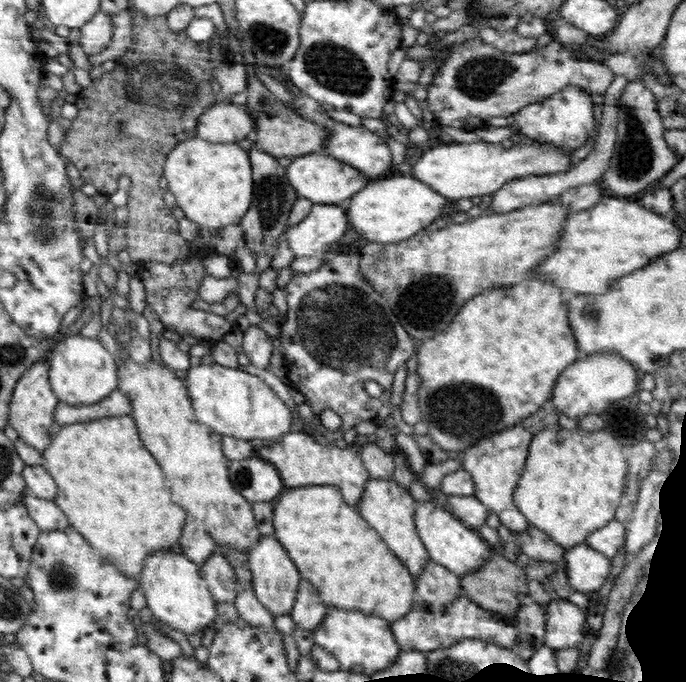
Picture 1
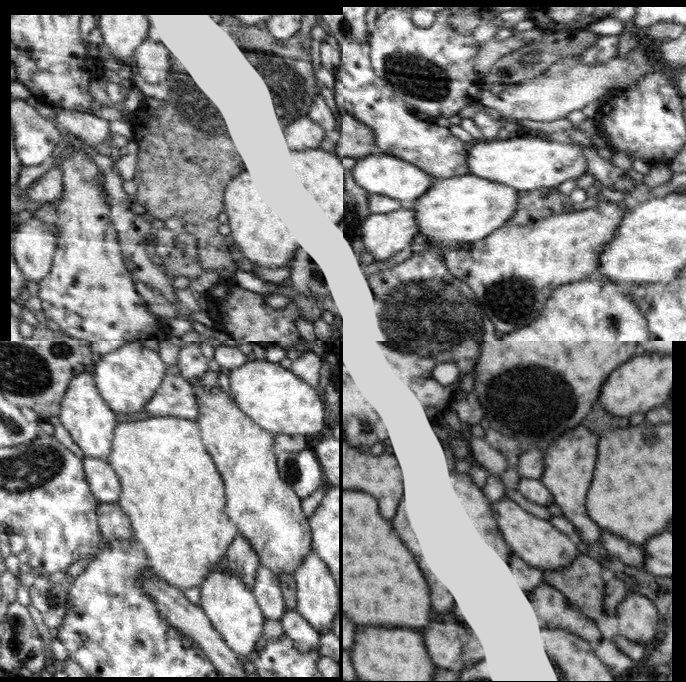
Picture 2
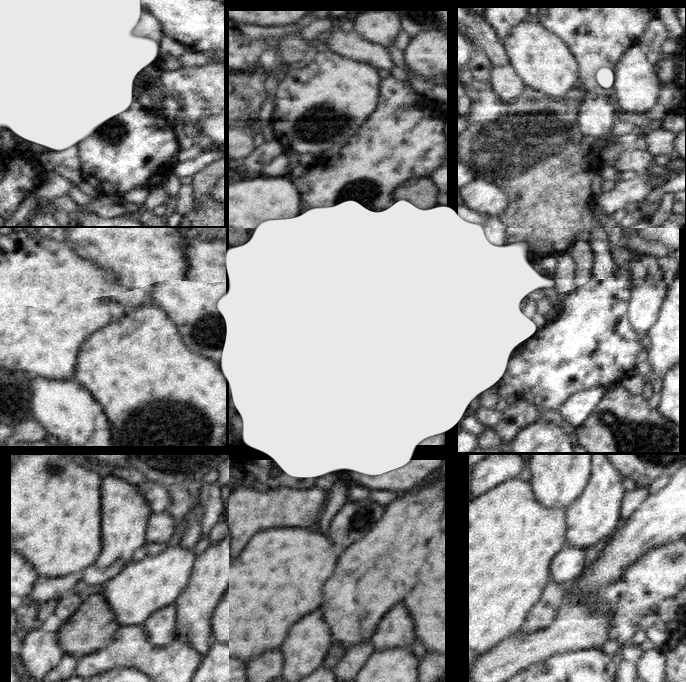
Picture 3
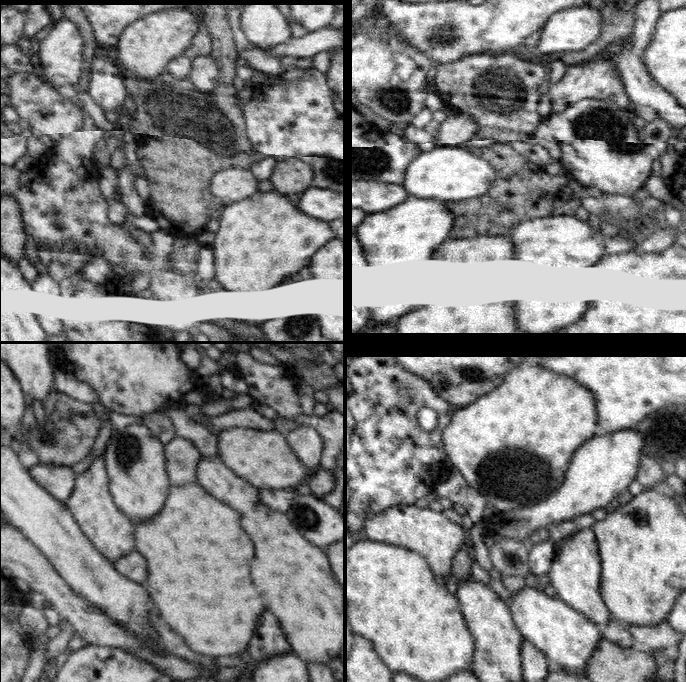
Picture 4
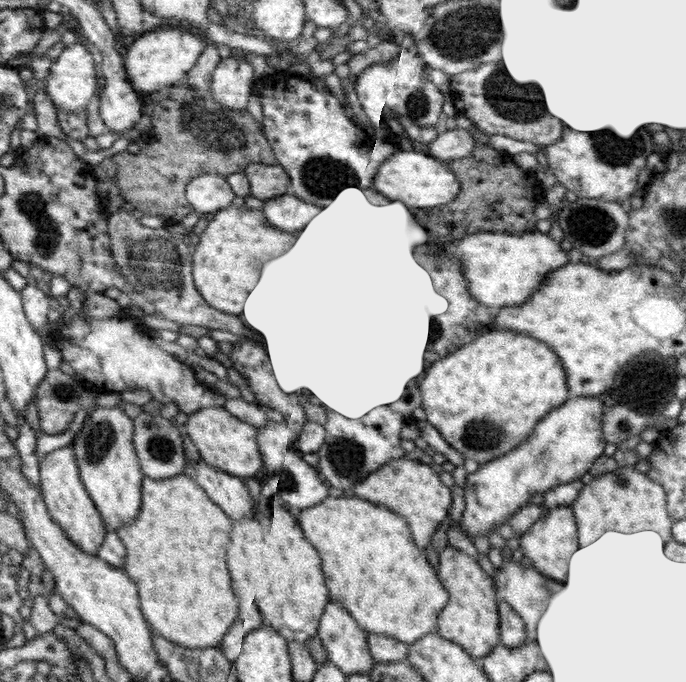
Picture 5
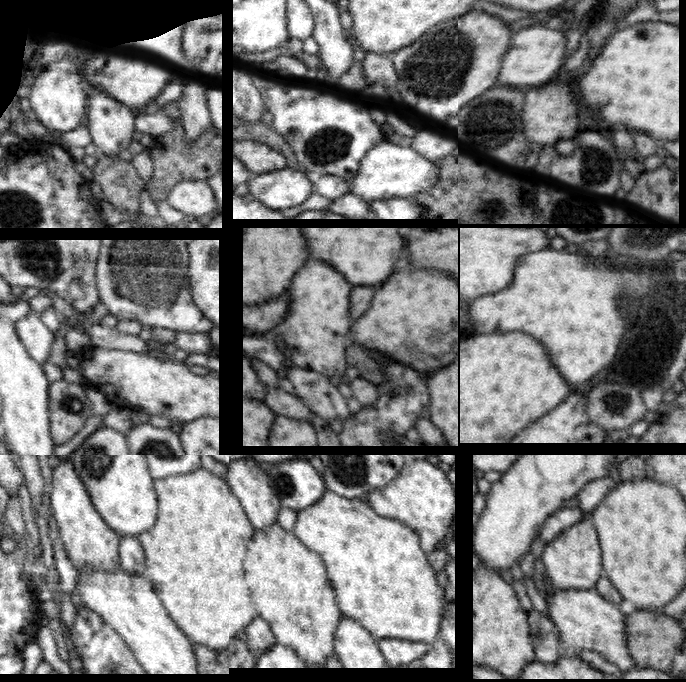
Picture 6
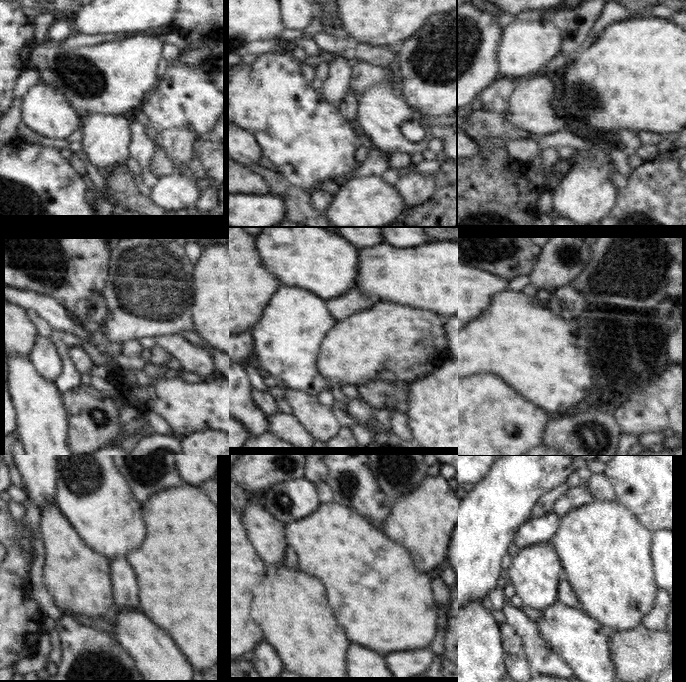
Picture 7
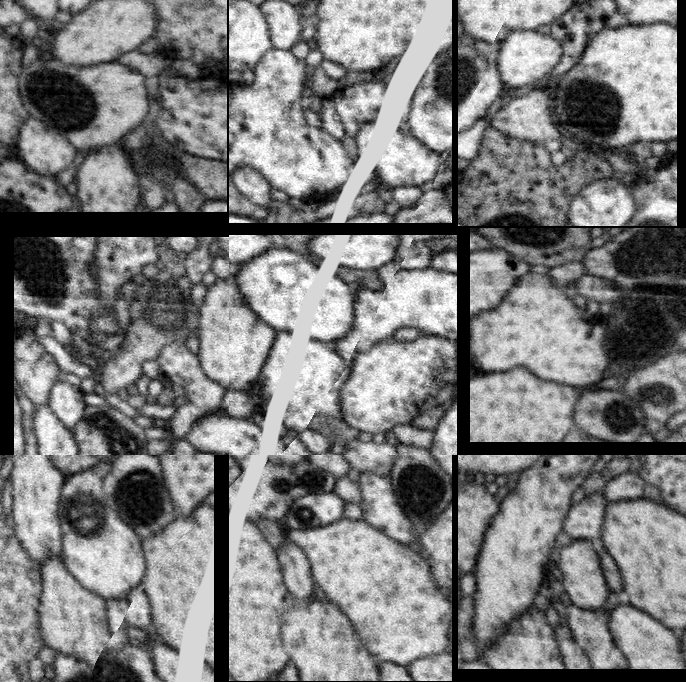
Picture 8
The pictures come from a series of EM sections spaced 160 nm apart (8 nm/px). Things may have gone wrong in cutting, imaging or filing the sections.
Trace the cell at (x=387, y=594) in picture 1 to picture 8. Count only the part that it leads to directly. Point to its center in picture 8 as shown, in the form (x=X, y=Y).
(x=386, y=589)

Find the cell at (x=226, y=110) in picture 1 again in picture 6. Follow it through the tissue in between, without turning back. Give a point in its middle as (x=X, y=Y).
(x=197, y=198)

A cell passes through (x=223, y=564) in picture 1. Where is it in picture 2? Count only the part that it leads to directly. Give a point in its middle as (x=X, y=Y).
(x=266, y=587)

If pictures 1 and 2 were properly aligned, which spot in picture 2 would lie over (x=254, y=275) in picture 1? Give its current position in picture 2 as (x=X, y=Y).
(x=316, y=294)

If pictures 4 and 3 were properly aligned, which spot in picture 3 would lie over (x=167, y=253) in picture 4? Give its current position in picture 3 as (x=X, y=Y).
(x=553, y=271)

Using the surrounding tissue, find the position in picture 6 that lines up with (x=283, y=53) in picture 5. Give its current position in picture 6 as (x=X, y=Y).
(x=272, y=63)

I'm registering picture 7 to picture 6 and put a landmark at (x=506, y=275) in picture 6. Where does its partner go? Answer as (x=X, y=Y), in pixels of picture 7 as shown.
(x=495, y=313)

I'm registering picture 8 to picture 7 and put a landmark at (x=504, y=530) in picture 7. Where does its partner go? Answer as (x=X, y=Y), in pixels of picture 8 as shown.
(x=549, y=521)

